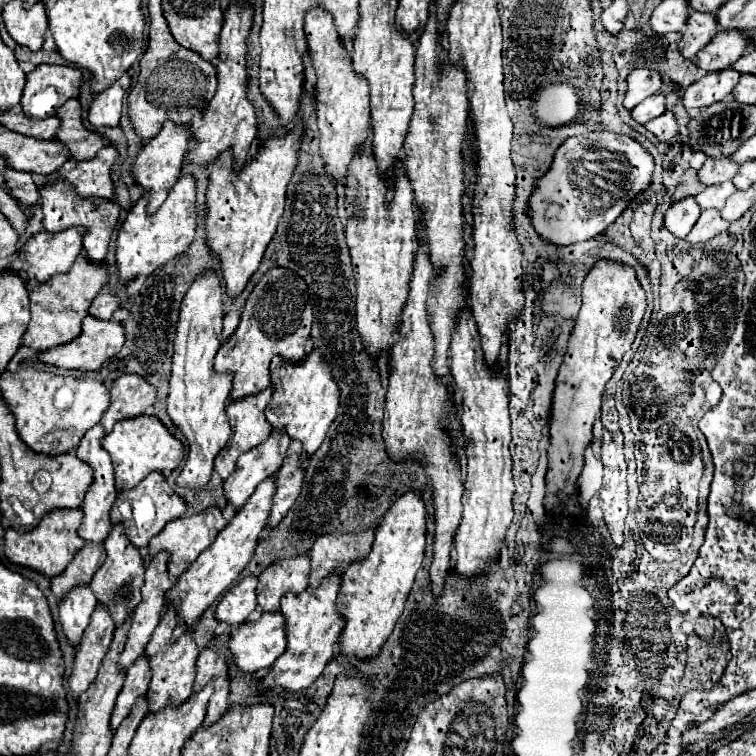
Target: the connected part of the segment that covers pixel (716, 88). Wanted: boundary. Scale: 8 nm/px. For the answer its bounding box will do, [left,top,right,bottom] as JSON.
[684,68,740,108]

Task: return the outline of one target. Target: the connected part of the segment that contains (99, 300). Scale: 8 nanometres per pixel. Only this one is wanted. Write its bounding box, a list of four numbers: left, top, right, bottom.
[90,292,122,320]

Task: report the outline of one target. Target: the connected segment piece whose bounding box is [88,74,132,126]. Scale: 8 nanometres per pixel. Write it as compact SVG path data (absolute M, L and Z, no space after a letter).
M128 74L120 76L108 90L96 94L90 112L88 112L88 120L94 126L116 126L120 122L122 116L122 102L124 102L124 94L126 90L130 90L132 86L132 78Z

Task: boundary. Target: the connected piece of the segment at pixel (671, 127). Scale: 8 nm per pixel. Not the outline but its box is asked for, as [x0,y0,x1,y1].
[644,112,678,140]

